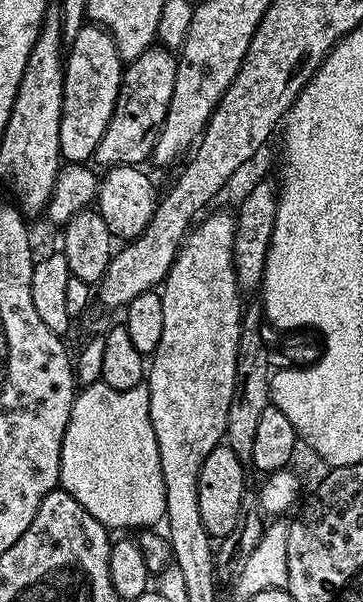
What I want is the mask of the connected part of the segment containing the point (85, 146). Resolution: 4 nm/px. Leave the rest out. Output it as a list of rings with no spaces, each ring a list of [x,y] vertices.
[[[96,24],[82,26],[71,49],[73,58],[65,58],[65,113],[59,124],[59,148],[66,163],[85,164],[96,155],[99,140],[111,120],[121,87],[123,63],[112,34]]]

